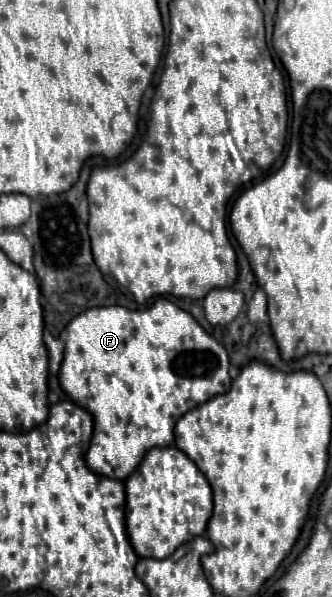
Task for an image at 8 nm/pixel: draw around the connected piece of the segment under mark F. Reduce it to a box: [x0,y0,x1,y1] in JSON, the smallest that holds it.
[59,299,228,481]

